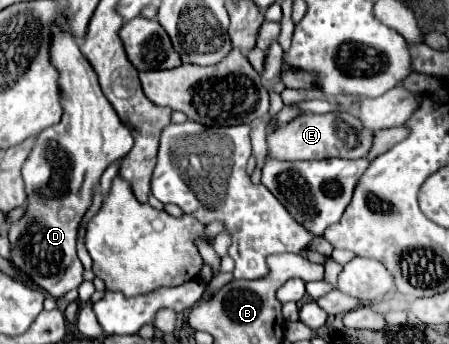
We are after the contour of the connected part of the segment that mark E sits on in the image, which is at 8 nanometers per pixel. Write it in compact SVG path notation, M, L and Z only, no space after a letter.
M334 111L324 115L304 113L266 135L268 157L280 161L312 161L312 159L330 159L330 157L360 159L366 157L366 153L370 151L372 139L374 133L364 129L364 125L360 125L360 119L352 117L352 113L348 111Z

